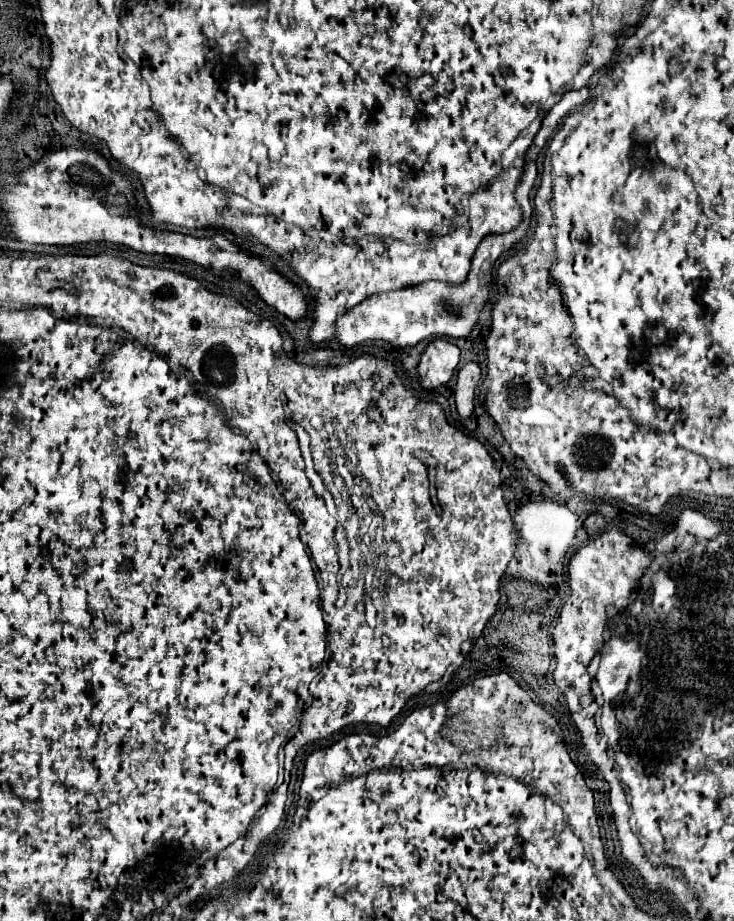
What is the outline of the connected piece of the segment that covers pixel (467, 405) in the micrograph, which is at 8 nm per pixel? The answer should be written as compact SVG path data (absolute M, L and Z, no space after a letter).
M475 362L465 364L457 374L455 404L457 404L457 414L463 416L463 418L469 418L471 412L473 412L479 380L481 380L481 370L479 370L479 366Z

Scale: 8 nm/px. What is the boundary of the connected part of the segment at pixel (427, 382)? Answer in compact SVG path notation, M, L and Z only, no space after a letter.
M433 340L417 362L417 378L423 388L447 384L459 364L459 348L447 340Z

